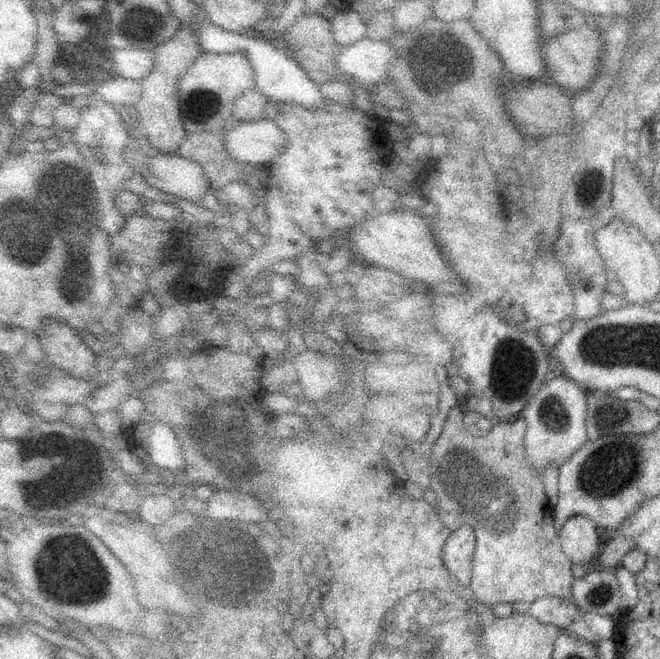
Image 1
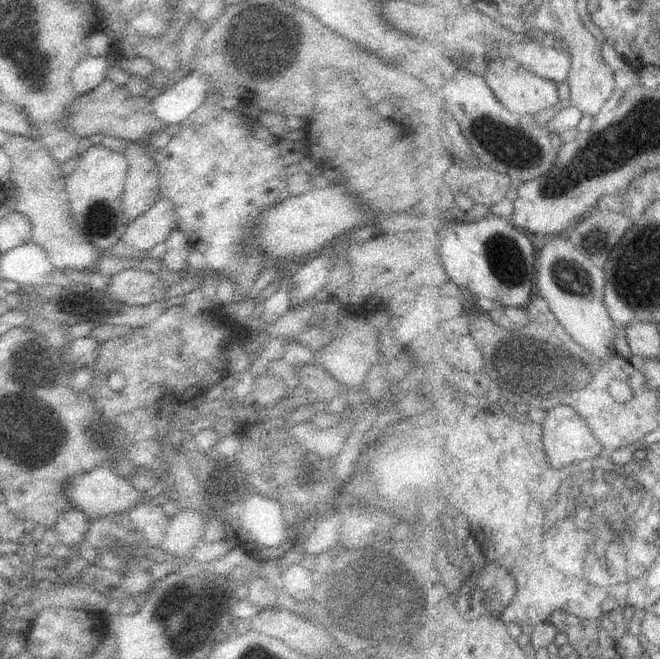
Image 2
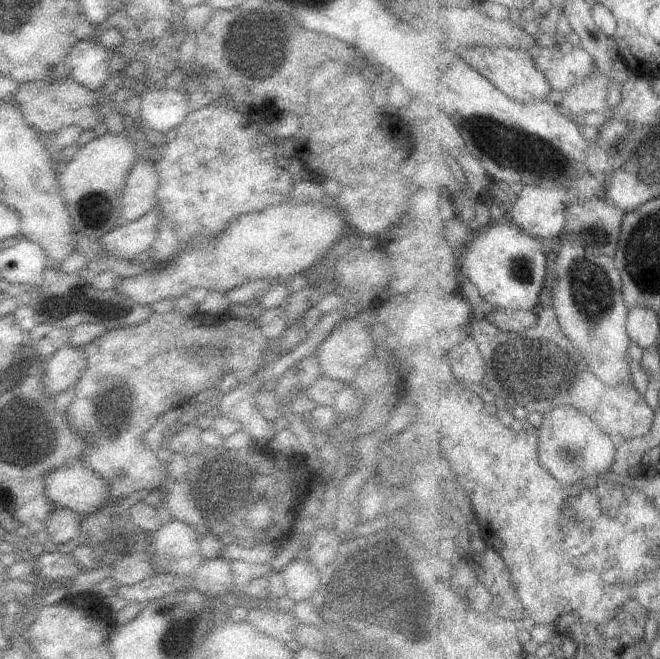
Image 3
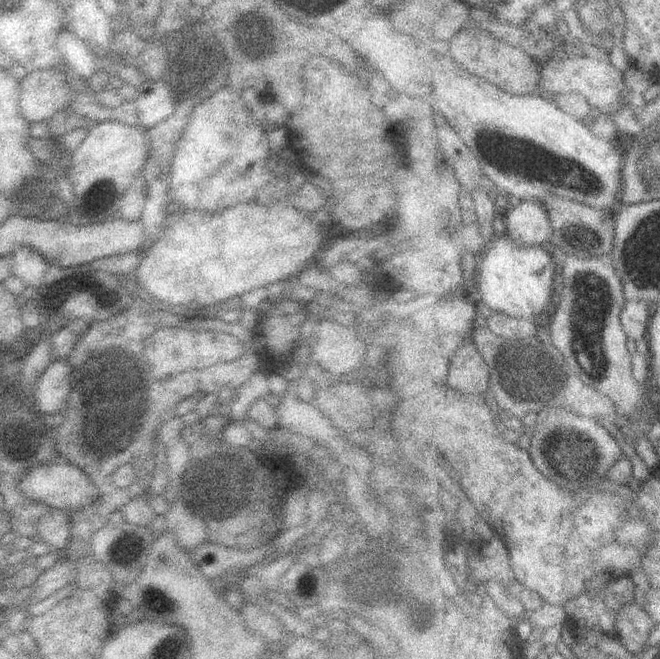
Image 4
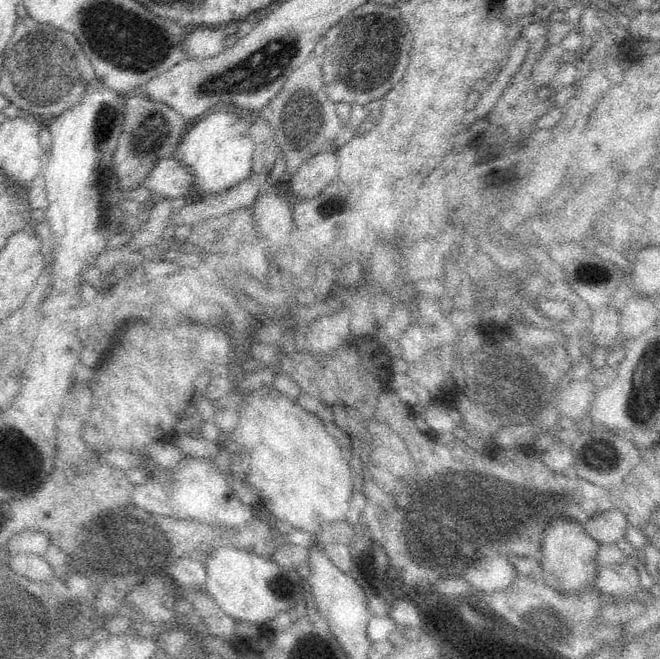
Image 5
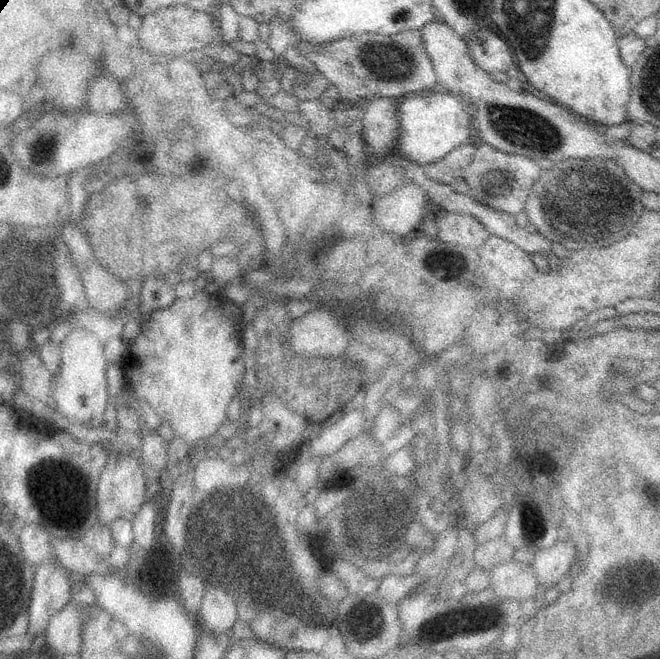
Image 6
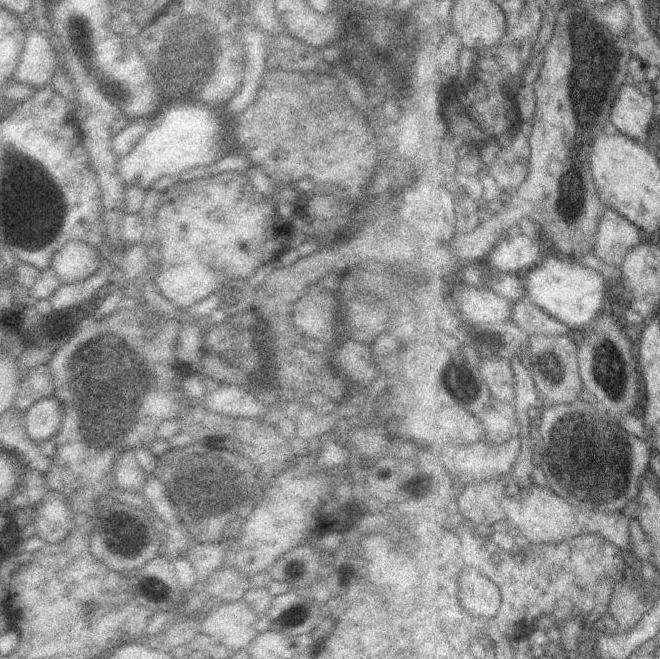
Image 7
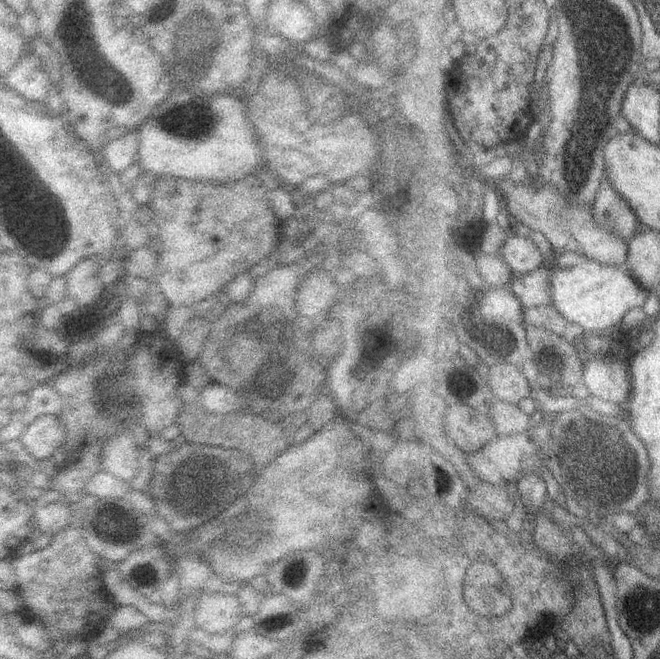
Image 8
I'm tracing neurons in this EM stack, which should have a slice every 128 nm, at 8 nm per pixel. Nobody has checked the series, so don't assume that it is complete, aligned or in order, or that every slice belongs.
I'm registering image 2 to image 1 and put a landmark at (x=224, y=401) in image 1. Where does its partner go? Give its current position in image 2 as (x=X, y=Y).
(x=291, y=450)

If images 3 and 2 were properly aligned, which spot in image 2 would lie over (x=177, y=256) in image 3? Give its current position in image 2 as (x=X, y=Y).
(x=181, y=251)

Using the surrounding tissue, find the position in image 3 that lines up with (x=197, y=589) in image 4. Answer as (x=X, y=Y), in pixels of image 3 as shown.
(x=198, y=591)

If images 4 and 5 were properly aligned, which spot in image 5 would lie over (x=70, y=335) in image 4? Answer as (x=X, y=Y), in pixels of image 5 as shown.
(x=420, y=574)

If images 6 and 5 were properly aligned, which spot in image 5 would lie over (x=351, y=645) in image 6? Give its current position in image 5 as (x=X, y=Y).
(x=607, y=479)

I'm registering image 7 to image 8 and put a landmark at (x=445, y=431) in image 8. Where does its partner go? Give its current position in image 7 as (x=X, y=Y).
(x=451, y=436)

